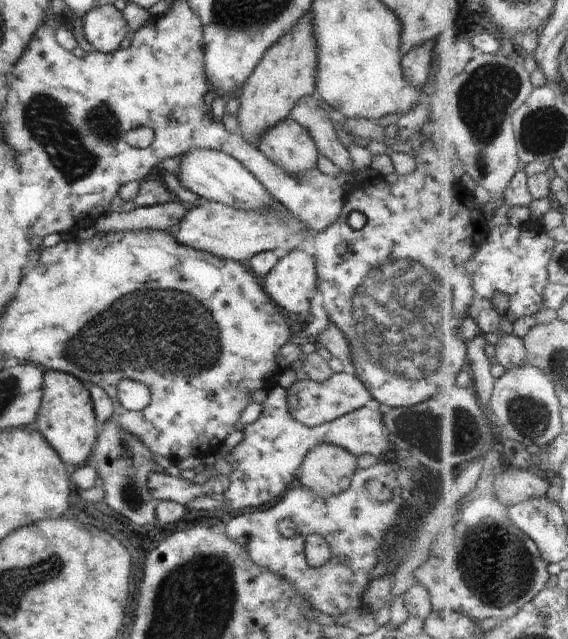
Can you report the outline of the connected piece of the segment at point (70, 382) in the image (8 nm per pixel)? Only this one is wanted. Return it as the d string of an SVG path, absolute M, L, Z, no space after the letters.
M45 370L42 402L33 427L45 437L66 465L80 466L91 461L99 425L86 384L68 373Z

